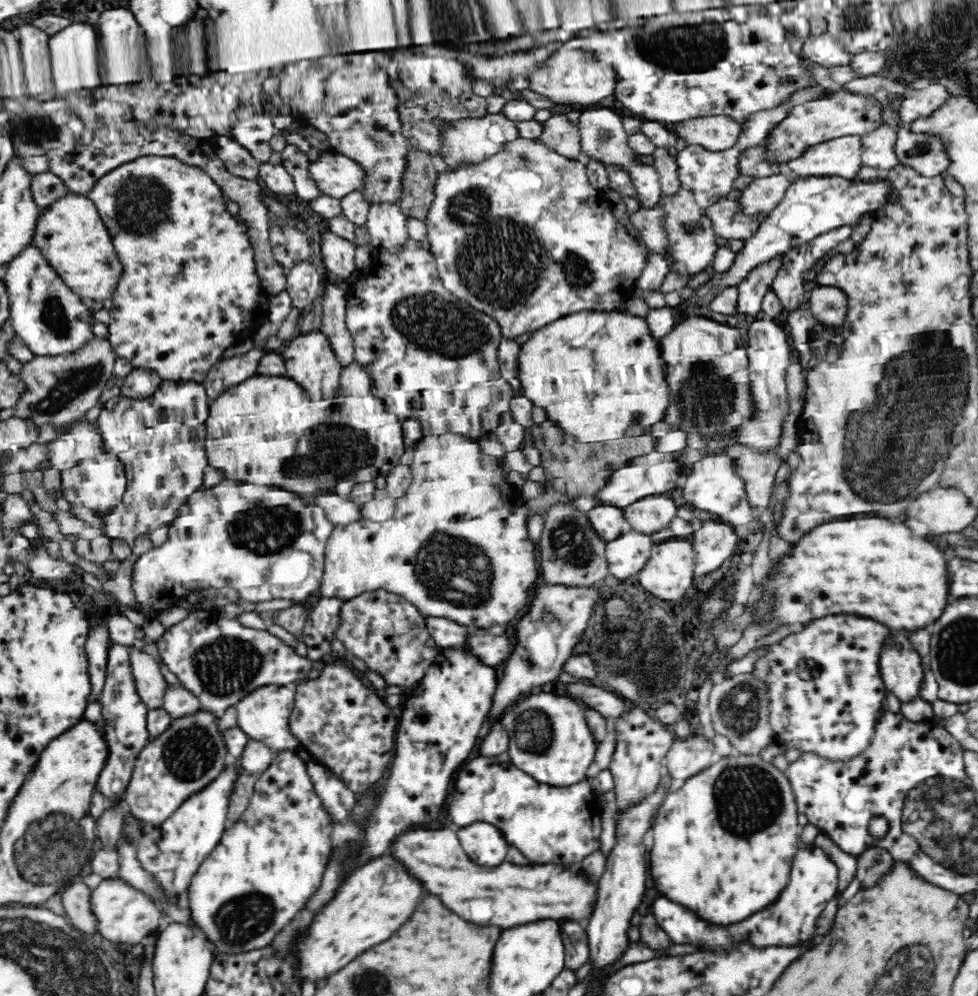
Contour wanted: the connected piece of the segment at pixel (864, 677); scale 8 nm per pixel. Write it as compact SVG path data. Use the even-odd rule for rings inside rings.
M828 615L770 645L768 652L754 662L751 674L766 686L768 722L776 738L774 742L820 756L828 763L848 763L865 754L887 709L889 692L881 676L881 654L893 631L885 624L864 617Z

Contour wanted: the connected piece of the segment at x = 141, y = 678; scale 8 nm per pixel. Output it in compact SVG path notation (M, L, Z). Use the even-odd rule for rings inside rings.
M133 646L129 647L129 657L134 687L138 696L141 697L142 704L148 711L161 708L164 692L168 690L169 685L160 672L158 662L150 654Z

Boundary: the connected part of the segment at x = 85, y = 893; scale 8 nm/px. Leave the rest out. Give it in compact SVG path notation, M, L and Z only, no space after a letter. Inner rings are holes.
M76 882L60 892L60 902L67 920L88 938L90 934L95 934L95 920L89 905L90 891L84 882Z

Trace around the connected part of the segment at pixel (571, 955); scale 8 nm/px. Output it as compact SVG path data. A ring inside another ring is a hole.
M556 919L565 948L565 968L581 968L589 960L588 935L585 924L576 919Z

